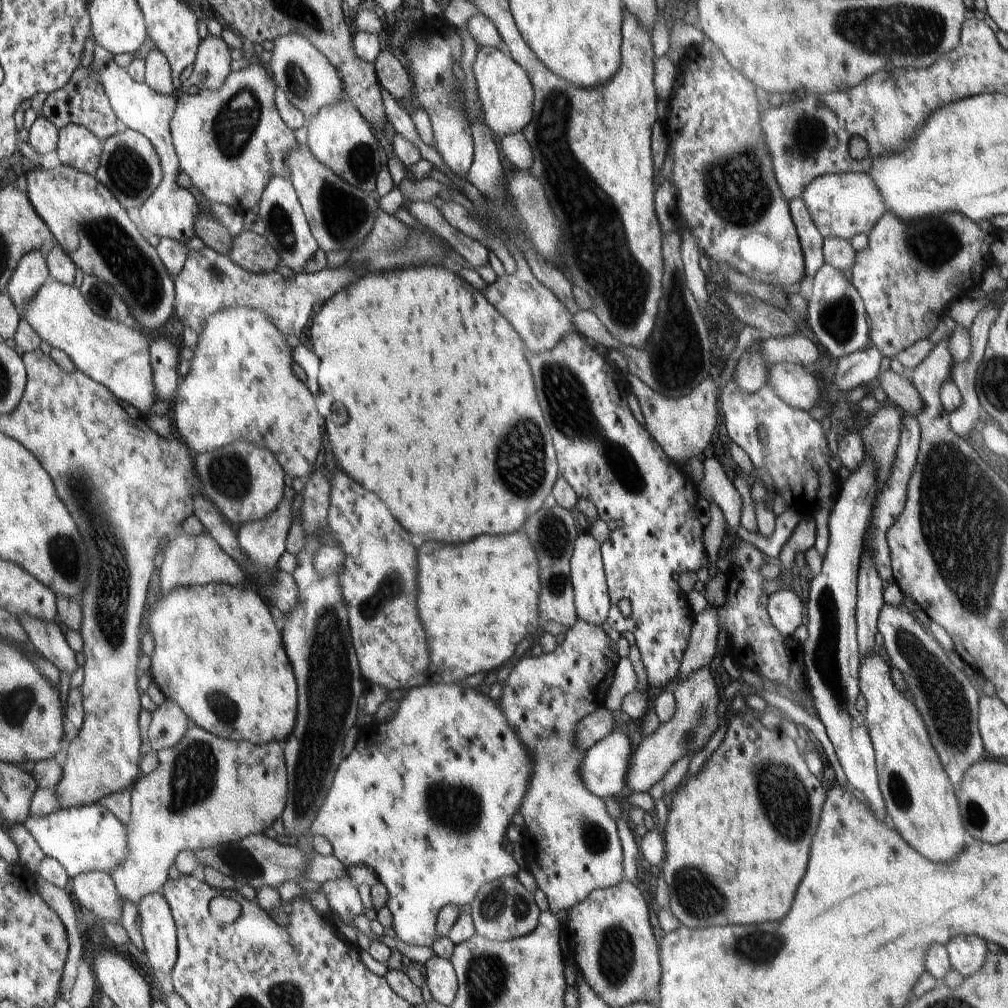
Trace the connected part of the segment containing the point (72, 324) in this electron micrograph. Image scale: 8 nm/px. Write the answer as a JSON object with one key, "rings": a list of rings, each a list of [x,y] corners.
{"rings":[[[50,278],[36,290],[34,297],[23,307],[23,319],[41,340],[59,349],[74,362],[80,371],[112,391],[112,394],[137,408],[145,417],[156,403],[154,378],[150,366],[150,345],[138,330],[96,316],[79,288]]]}

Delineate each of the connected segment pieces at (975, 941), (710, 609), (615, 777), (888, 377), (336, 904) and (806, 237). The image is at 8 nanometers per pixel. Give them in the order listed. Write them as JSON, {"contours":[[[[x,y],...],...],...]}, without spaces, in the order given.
{"contours":[[[[976,935],[954,936],[952,940],[948,940],[945,947],[952,969],[965,978],[978,974],[988,956],[985,941]]],[[[709,604],[704,613],[694,616],[677,681],[684,682],[701,667],[709,668],[715,658],[720,628],[718,608],[713,605]]],[[[614,731],[608,734],[604,740],[596,742],[592,748],[586,751],[586,756],[580,764],[580,778],[588,792],[600,798],[621,798],[627,793],[626,774],[630,766],[630,758],[634,754],[629,736],[623,732]]],[[[891,369],[878,376],[883,394],[896,406],[910,415],[918,415],[922,404],[916,388],[906,378],[894,373]]],[[[348,877],[335,879],[315,887],[326,894],[332,910],[331,913],[335,912],[344,919],[353,920],[366,912],[359,896],[358,886],[353,885]]],[[[802,197],[793,199],[789,203],[789,212],[803,251],[806,280],[812,280],[816,272],[825,264],[823,260],[824,238],[815,228]]]]}

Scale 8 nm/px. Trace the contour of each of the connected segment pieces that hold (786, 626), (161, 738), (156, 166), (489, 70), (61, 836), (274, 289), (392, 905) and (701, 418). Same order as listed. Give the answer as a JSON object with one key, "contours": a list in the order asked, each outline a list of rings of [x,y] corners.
{"contours":[[[[790,585],[770,595],[767,603],[767,614],[771,624],[786,637],[792,637],[802,624],[802,602]]],[[[171,699],[156,708],[151,713],[150,728],[148,728],[148,740],[152,751],[172,748],[186,735],[190,724],[188,716],[182,708]]],[[[126,129],[101,140],[102,154],[96,178],[110,190],[114,198],[126,209],[140,208],[144,201],[160,186],[162,166],[160,157],[146,136]]],[[[480,46],[473,69],[476,90],[482,110],[486,114],[487,125],[498,136],[522,133],[532,120],[534,100],[530,78],[526,76],[522,66],[500,48]]],[[[97,803],[55,810],[40,818],[30,816],[23,824],[40,846],[40,850],[46,857],[57,860],[69,878],[74,879],[77,875],[89,871],[109,874],[125,861],[129,853],[125,826]]],[[[205,245],[202,250],[188,251],[182,272],[173,280],[174,312],[184,328],[190,328],[200,336],[206,326],[206,320],[212,314],[234,306],[248,306],[264,312],[282,336],[295,336],[299,339],[312,316],[314,304],[318,303],[322,306],[326,300],[330,300],[334,294],[340,292],[341,288],[346,288],[355,275],[356,268],[352,264],[350,268],[348,264],[334,269],[326,267],[319,272],[304,272],[287,279],[275,270],[254,275],[234,264],[227,256]]],[[[429,683],[406,691],[404,698],[398,702],[398,712],[394,714],[392,720],[388,720],[386,724],[375,722],[370,728],[361,729],[352,753],[339,763],[324,803],[310,824],[308,836],[319,835],[328,840],[333,847],[333,856],[344,867],[364,864],[372,868],[377,880],[386,888],[385,906],[390,910],[396,938],[411,946],[431,947],[440,938],[436,933],[436,922],[442,908],[447,905],[468,908],[484,884],[503,877],[517,877],[519,866],[512,854],[504,850],[502,842],[507,829],[512,824],[512,817],[519,812],[532,774],[531,754],[507,722],[507,717],[499,708],[498,701],[494,701],[486,694],[479,694],[472,687],[464,688],[458,683]]],[[[628,373],[626,378],[630,386],[630,393],[636,395],[642,409],[644,428],[663,449],[663,452],[681,467],[686,464],[689,457],[703,458],[712,434],[716,430],[718,376],[715,376],[714,380],[706,378],[689,394],[676,399],[663,396],[631,373]]]]}

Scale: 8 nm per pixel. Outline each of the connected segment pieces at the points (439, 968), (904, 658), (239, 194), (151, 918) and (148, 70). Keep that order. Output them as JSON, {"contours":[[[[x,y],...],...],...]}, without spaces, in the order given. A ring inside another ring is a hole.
{"contours":[[[[434,954],[425,966],[426,972],[423,977],[426,982],[426,994],[435,1002],[450,1007],[458,989],[457,977],[452,964]]],[[[885,604],[879,615],[877,630],[884,637],[883,645],[890,657],[890,664],[906,680],[906,684],[913,694],[913,702],[928,730],[930,742],[932,742],[952,786],[958,791],[958,788],[962,786],[964,772],[972,764],[984,760],[985,748],[979,731],[979,695],[981,693],[979,687],[961,669],[961,664],[950,659],[951,654],[944,650],[932,634],[930,635],[926,629],[924,630],[913,613]]],[[[257,58],[249,62],[246,68],[230,72],[224,84],[216,90],[200,90],[196,94],[181,93],[177,95],[176,112],[170,120],[171,138],[178,156],[180,171],[196,186],[200,194],[209,202],[225,204],[237,213],[253,209],[260,204],[264,189],[268,186],[274,173],[281,173],[290,178],[288,158],[290,150],[300,144],[291,129],[283,120],[276,106],[276,90],[272,72]]],[[[159,893],[147,895],[138,905],[137,913],[142,919],[141,936],[145,945],[148,966],[156,969],[159,976],[170,975],[177,962],[177,929],[171,909]]],[[[160,49],[151,50],[145,58],[145,83],[164,96],[172,96],[177,92],[176,85],[172,80],[172,73],[168,59]]]]}

